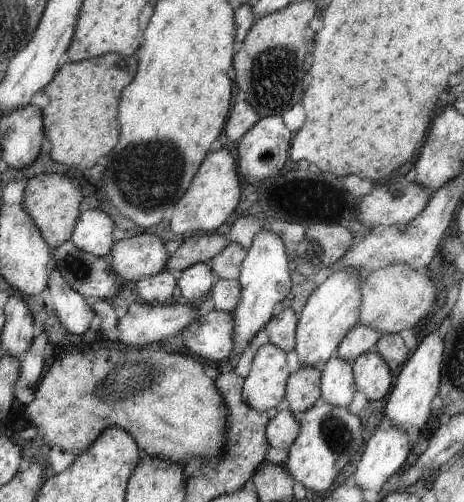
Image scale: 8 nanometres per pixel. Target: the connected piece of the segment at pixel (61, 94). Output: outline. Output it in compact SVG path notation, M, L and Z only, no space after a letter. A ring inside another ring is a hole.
M107 53L84 61L66 63L55 73L55 79L45 90L49 104L42 111L44 133L52 143L50 155L54 161L70 167L86 167L88 169L88 167L94 167L100 157L108 155L116 147L120 135L119 105L124 89L137 76L137 63L134 56Z

